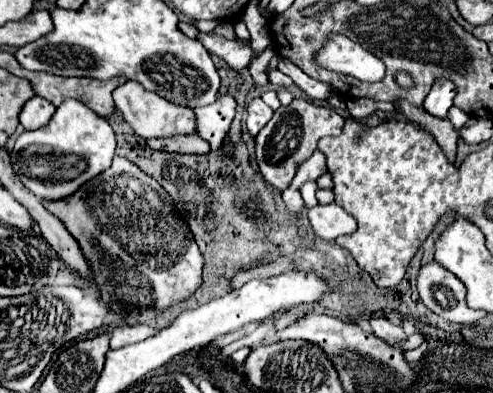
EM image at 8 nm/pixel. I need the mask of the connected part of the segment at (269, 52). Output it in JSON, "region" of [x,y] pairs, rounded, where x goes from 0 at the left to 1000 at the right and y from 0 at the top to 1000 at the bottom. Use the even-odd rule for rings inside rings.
{"region":[[[550,115],[550,120],[542,120],[542,125],[533,130],[533,140],[529,140],[525,150],[517,150],[517,155],[505,165],[509,196],[513,196],[513,206],[517,206],[521,216],[538,216],[538,211],[542,211],[538,170],[546,165],[546,150],[550,150],[554,140],[562,140],[562,135],[558,135],[558,125],[554,125],[554,115]]]}

